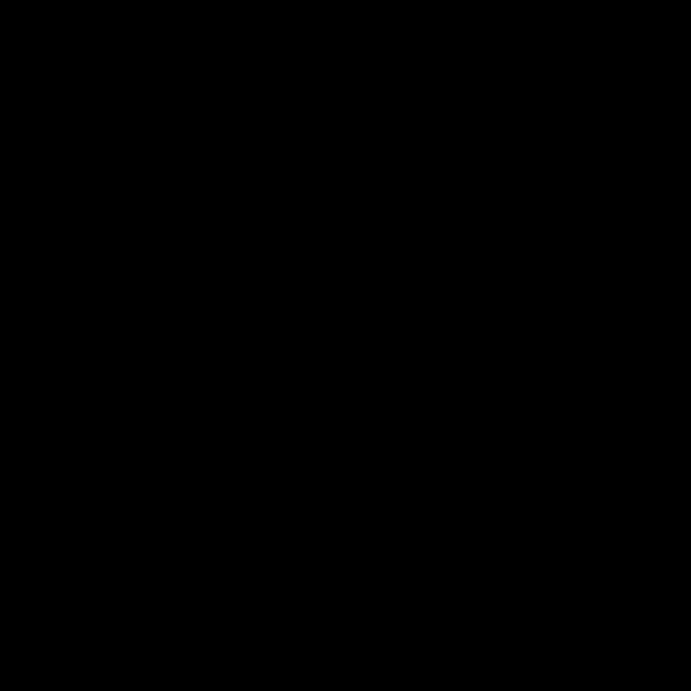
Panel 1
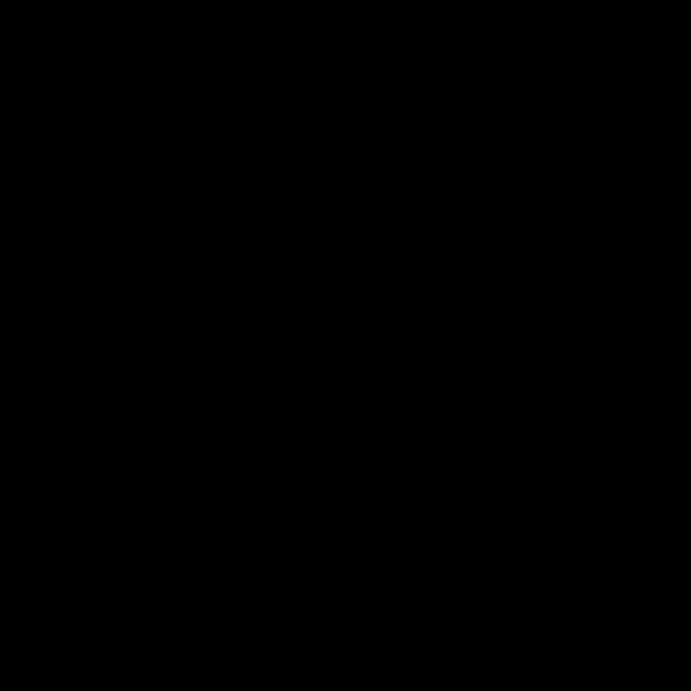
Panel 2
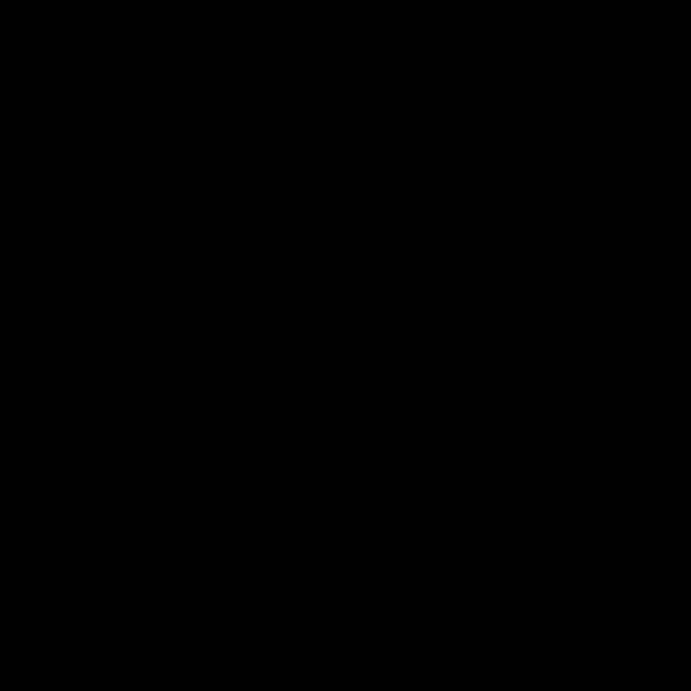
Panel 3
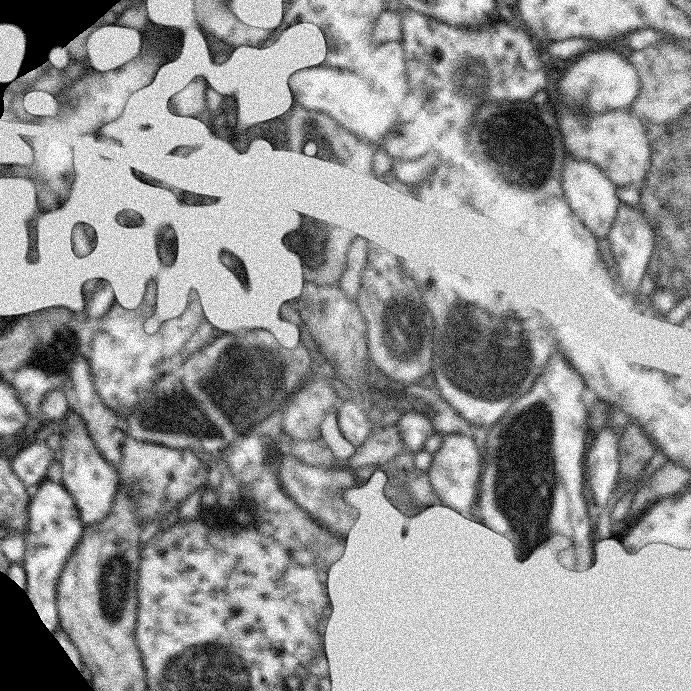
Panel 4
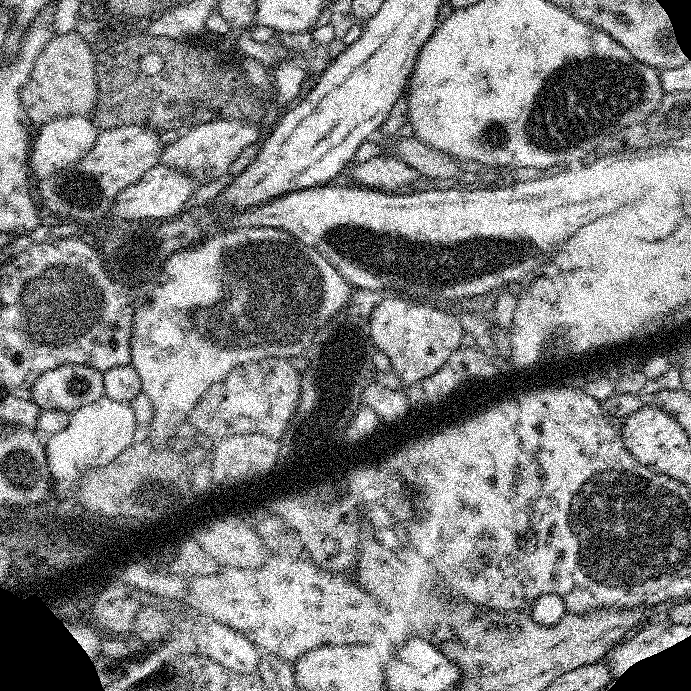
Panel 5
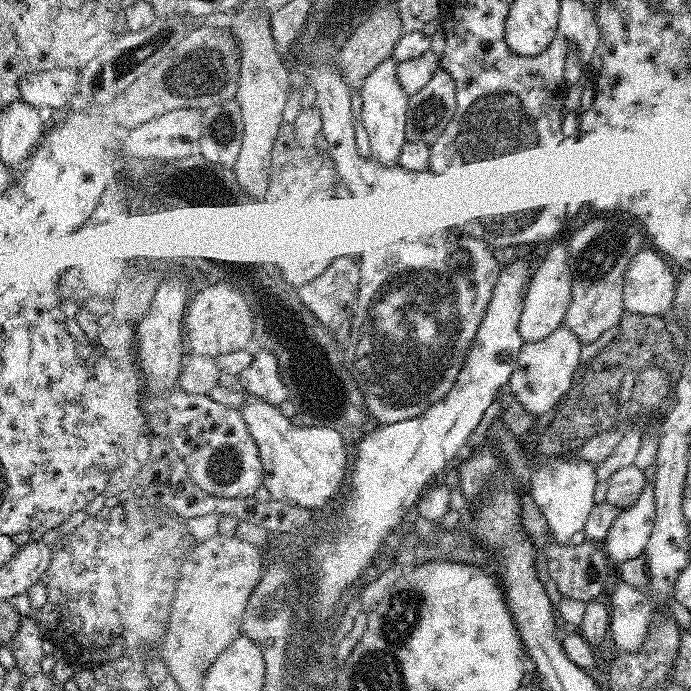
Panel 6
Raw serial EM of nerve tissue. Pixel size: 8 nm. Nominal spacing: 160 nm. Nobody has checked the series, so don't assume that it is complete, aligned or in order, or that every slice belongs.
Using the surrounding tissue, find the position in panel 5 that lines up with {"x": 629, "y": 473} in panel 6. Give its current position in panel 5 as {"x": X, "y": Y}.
{"x": 229, "y": 26}

